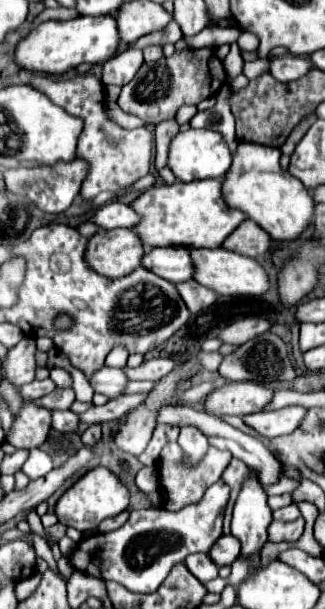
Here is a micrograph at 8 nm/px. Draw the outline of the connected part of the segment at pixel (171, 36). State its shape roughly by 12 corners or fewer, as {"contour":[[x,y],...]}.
{"contour":[[171,22],[161,32],[151,32],[139,38],[133,46],[175,44],[183,38],[179,26]]}

